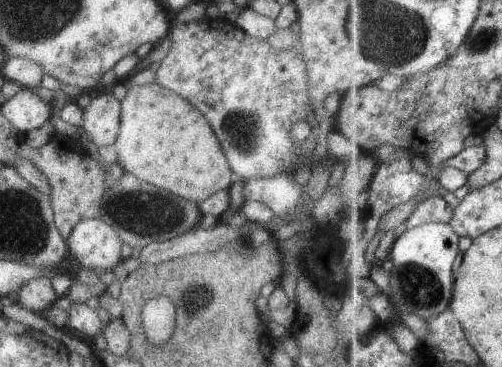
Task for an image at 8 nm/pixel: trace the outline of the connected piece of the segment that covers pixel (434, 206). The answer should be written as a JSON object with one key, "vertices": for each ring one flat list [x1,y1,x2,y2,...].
{"vertices":[[443,194,433,195,433,197,425,197,421,201,421,205,405,221,405,225,409,229,429,223,441,222,449,224,453,219,454,213,453,207,443,199]]}

